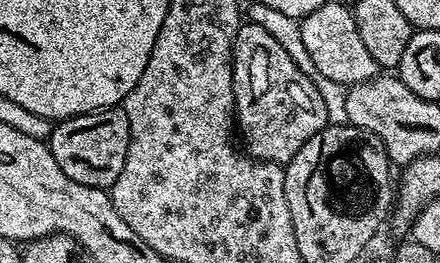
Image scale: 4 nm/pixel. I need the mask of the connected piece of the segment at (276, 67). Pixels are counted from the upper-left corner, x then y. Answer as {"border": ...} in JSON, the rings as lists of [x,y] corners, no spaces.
{"border":[[[248,20],[240,24],[235,45],[231,48],[231,70],[233,71],[233,95],[235,96],[235,120],[238,132],[243,132],[246,152],[257,161],[286,163],[328,125],[325,102],[309,76],[290,58],[289,52],[277,43],[268,31]]]}

